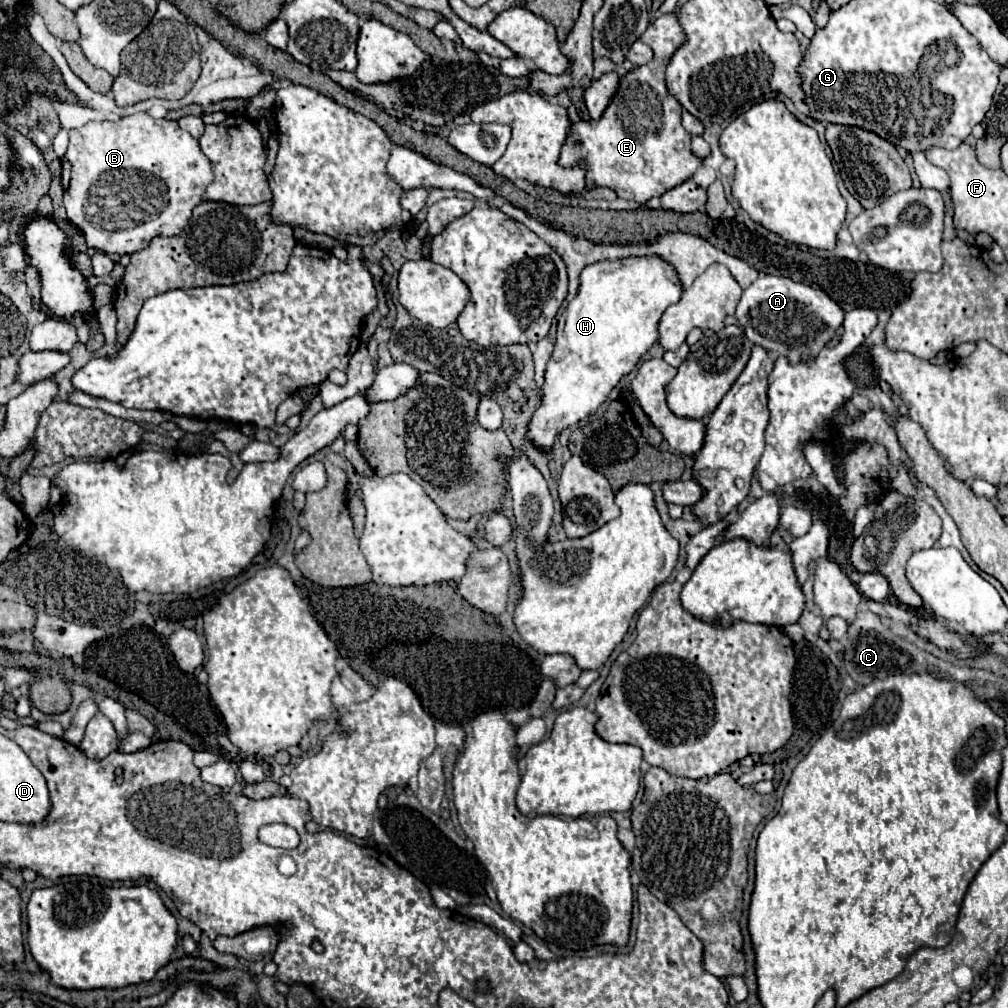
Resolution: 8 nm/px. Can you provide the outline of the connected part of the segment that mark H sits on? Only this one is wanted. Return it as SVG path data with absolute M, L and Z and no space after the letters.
M656 254L628 256L628 258L620 258L620 260L600 260L600 262L594 262L594 264L586 266L586 268L582 270L582 274L580 274L580 288L578 288L576 298L568 304L566 312L564 312L562 318L560 318L562 324L558 324L556 348L554 348L554 354L552 354L552 358L550 358L550 362L548 362L548 368L546 368L546 382L544 382L544 392L542 392L542 404L540 404L536 416L532 418L530 426L528 426L528 438L530 438L536 446L548 450L548 448L552 448L552 444L554 444L554 436L556 436L558 432L562 432L562 430L568 428L570 424L580 422L580 420L588 418L590 414L594 414L594 412L604 404L604 400L608 398L608 394L612 392L612 388L620 382L620 378L626 376L628 372L632 372L632 368L638 364L638 360L640 360L640 358L648 352L648 348L658 340L658 336L660 336L660 334L658 334L658 324L660 324L662 314L666 312L668 306L678 304L680 298L682 298L682 284L680 284L680 278L678 278L676 270L672 268L670 262L664 262L664 260L662 260L660 256L656 256Z

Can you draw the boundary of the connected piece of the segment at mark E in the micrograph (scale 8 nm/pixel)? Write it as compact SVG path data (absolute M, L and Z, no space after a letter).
M672 12L672 14L664 14L664 16L656 18L644 32L642 40L654 50L654 60L650 64L638 66L634 72L622 76L620 88L600 120L578 122L572 126L570 138L564 144L562 156L560 156L560 164L564 164L564 166L574 166L580 160L584 160L588 164L588 172L586 172L588 188L590 186L606 186L606 188L614 190L618 194L618 198L636 200L636 202L648 202L654 196L662 196L666 190L692 178L696 168L702 164L702 160L692 152L690 132L684 130L684 126L680 122L682 106L668 92L666 80L664 80L664 70L666 70L674 50L684 42L684 32L680 28L678 14Z

